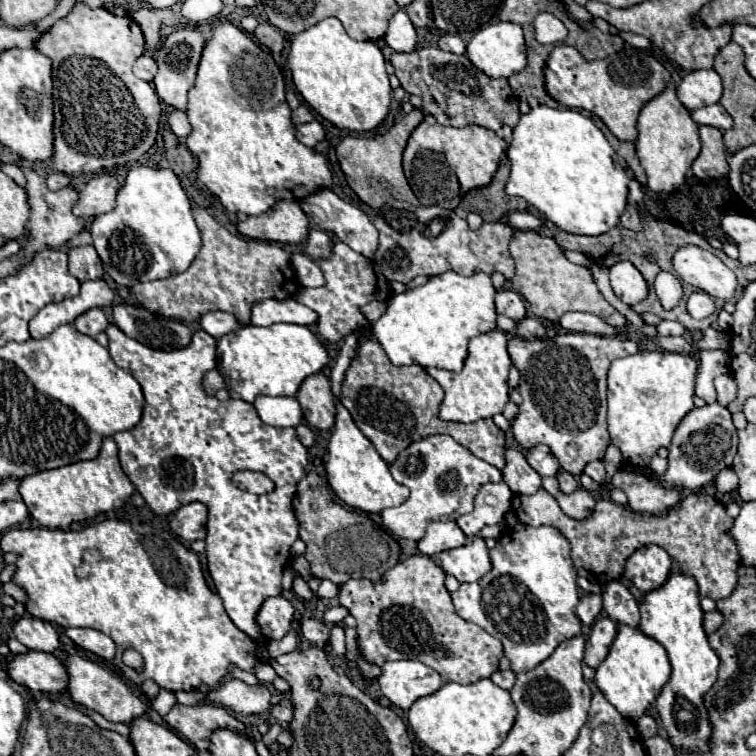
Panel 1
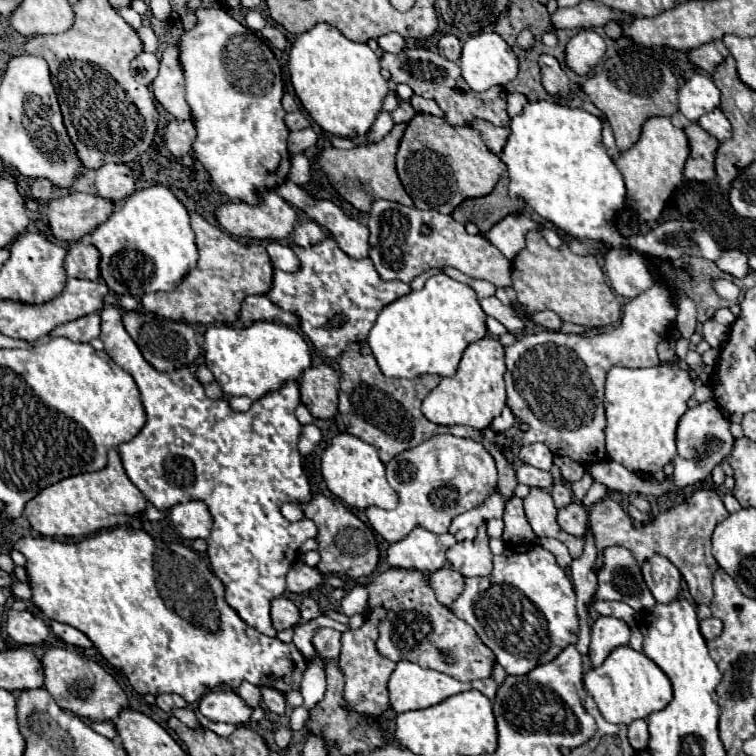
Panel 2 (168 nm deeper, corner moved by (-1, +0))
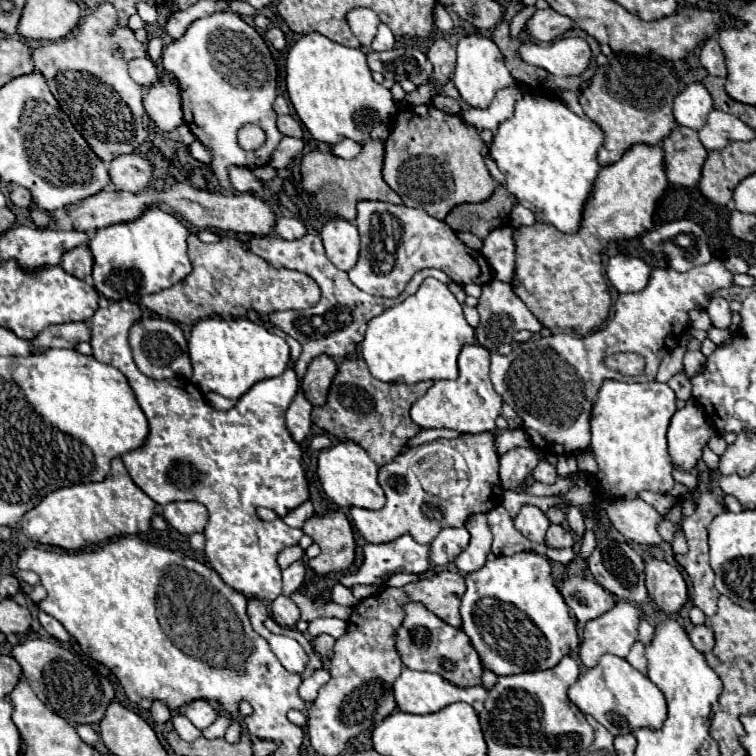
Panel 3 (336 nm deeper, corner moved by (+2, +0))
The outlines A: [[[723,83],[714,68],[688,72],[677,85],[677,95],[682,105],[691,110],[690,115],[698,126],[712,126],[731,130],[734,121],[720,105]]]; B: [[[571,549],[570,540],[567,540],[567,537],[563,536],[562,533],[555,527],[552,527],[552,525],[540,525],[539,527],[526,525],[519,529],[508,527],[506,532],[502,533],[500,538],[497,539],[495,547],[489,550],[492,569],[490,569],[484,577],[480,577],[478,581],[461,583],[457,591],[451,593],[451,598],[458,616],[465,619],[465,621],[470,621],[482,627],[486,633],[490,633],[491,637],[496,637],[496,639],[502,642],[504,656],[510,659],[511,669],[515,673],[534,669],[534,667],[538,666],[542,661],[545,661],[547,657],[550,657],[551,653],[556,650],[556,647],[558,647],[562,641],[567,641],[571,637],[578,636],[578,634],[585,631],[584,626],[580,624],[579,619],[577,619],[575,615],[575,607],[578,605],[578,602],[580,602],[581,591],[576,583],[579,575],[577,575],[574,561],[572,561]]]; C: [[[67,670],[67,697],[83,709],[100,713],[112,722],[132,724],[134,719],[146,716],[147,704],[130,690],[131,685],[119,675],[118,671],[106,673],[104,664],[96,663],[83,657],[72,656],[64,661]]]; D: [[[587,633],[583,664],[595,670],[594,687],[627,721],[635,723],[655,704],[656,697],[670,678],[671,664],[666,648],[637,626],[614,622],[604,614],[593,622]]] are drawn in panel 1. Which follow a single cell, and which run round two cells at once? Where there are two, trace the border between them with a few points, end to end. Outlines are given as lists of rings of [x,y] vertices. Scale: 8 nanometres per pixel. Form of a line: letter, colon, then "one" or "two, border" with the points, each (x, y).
A: two, border (719, 102), (704, 104), (691, 110)
B: one
C: one
D: two, border (615, 621), (615, 637), (609, 644), (605, 656), (595, 669)

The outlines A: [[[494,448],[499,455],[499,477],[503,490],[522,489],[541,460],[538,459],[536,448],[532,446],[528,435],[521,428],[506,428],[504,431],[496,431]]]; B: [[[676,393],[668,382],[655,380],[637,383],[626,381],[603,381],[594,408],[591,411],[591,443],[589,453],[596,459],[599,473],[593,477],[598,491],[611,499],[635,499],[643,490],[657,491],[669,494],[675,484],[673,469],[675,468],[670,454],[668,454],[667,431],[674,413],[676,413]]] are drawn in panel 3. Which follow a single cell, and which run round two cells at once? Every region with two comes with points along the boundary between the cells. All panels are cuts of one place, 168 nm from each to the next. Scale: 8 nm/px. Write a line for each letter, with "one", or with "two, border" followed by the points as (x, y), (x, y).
A: two, border (531, 445), (516, 446), (499, 456)
B: one

